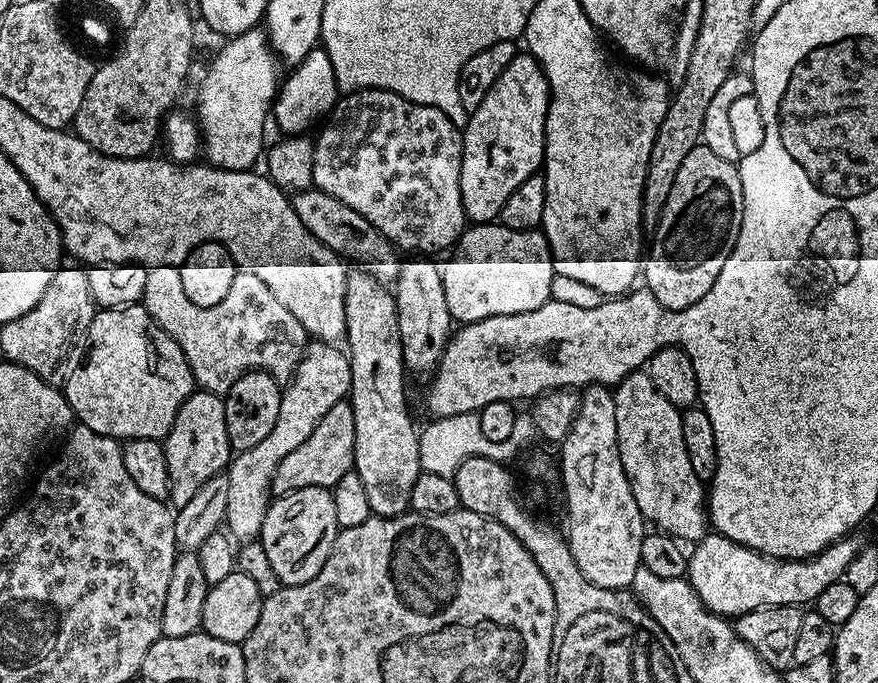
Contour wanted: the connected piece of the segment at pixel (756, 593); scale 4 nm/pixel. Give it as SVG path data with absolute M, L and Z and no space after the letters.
M712 530L701 540L695 541L693 548L696 549L691 549L688 557L686 579L707 608L725 618L735 618L759 608L780 608L783 604L808 606L816 601L822 590L826 590L826 586L830 586L830 582L841 579L846 566L854 562L862 547L862 541L858 537L859 535L856 534L843 536L841 540L835 540L829 548L822 550L817 556L810 556L806 560L778 560L774 556L763 556L760 552L755 552L754 549L742 546L720 532Z

